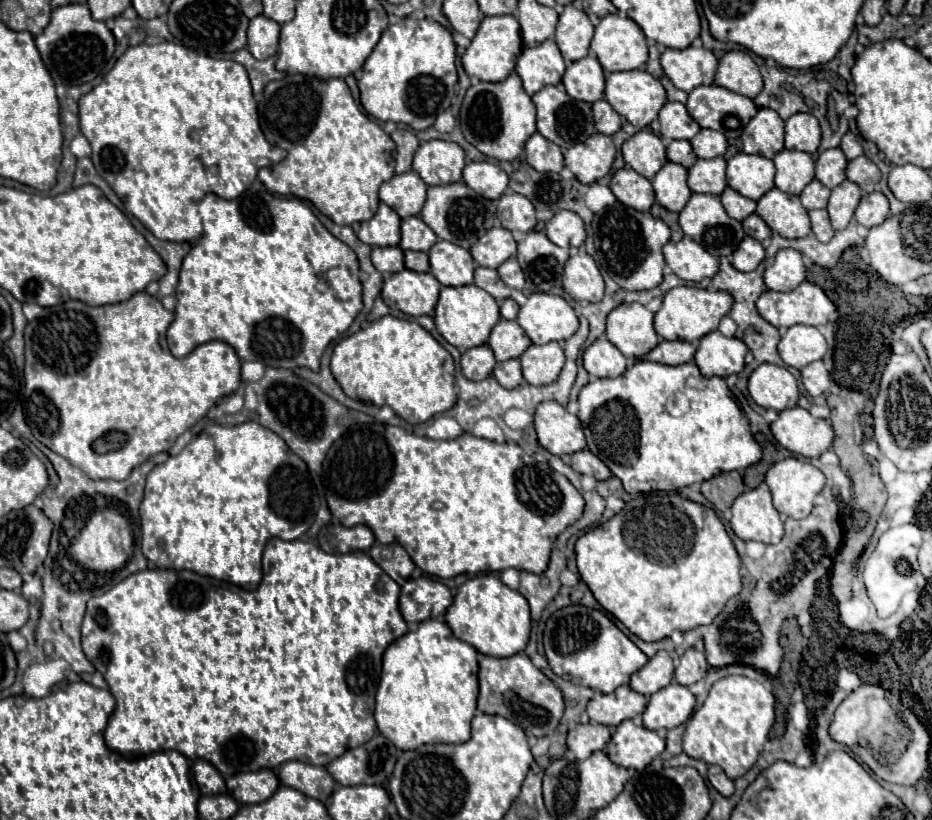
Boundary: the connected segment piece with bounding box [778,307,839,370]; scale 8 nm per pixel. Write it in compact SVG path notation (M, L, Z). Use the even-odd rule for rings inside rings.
M837 307L831 318L831 321L817 327L820 332L806 324L794 324L786 330L778 344L778 354L786 366L800 370L806 364L822 359L828 350L834 352L836 321L839 319Z

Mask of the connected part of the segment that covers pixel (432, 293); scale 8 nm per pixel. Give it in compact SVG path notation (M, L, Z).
M404 268L402 272L390 274L382 286L382 300L408 316L422 316L432 314L438 292L442 284L430 272L412 272Z

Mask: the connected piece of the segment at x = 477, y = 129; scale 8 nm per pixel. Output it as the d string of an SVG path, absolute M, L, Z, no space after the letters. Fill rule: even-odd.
M512 72L502 82L476 82L466 90L460 108L464 138L484 156L496 160L516 160L524 154L526 140L536 132L536 106L524 92L522 80Z

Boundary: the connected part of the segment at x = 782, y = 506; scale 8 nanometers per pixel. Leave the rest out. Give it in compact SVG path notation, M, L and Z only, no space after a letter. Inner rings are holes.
M784 458L766 472L766 484L774 498L774 508L790 518L804 518L812 512L814 498L824 486L824 474L798 458Z

